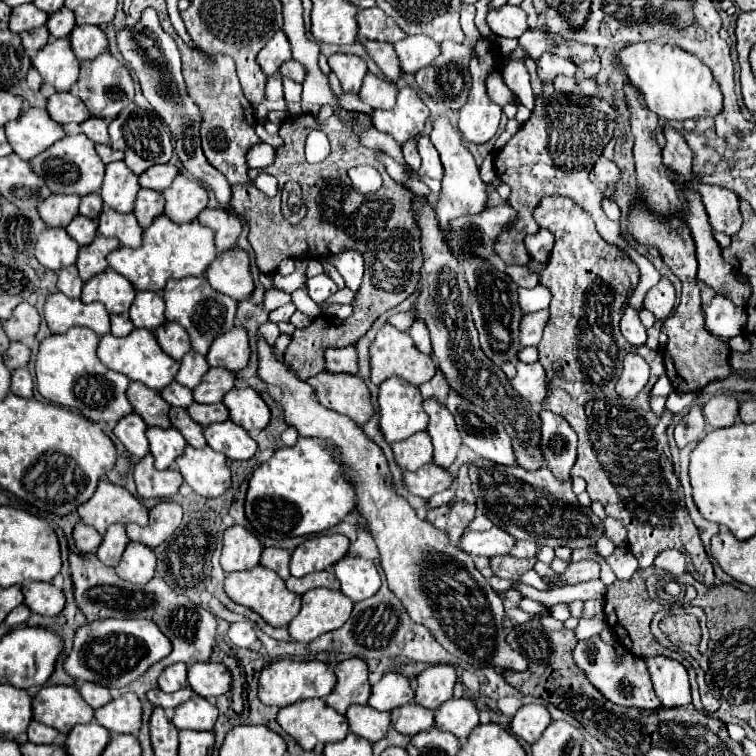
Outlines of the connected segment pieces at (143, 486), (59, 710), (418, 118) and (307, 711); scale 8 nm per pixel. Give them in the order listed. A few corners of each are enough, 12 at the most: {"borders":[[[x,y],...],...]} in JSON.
{"borders":[[[146,454],[134,466],[140,498],[170,498],[178,492],[178,470],[156,470]],[[44,686],[34,718],[58,732],[88,724],[94,710],[74,686]],[[408,86],[392,110],[372,112],[374,128],[398,144],[418,136],[426,104]],[[302,700],[276,720],[304,750],[340,742],[346,716]]]}

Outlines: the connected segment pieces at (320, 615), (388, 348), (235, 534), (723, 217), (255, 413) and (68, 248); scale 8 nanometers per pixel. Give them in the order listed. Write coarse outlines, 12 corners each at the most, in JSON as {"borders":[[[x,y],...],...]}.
{"borders":[[[338,590],[302,594],[288,624],[308,644],[348,620],[352,600]],[[390,324],[370,344],[370,380],[392,374],[420,386],[436,372],[406,332]],[[244,526],[224,530],[224,572],[258,566],[262,544]],[[698,184],[712,230],[734,236],[742,224],[738,196]],[[250,386],[232,388],[222,402],[244,430],[270,422],[268,406]],[[46,228],[34,256],[48,270],[76,264],[78,244],[64,228]]]}

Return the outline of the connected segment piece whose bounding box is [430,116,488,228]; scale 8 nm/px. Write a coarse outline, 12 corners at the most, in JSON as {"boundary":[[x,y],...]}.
{"boundary":[[446,116],[430,140],[444,166],[440,224],[482,212],[488,194],[472,154]]}

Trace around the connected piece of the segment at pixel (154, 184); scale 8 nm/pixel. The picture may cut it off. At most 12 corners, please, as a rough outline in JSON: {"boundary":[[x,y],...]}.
{"boundary":[[160,164],[142,172],[142,188],[162,192],[178,176],[176,166]]}

